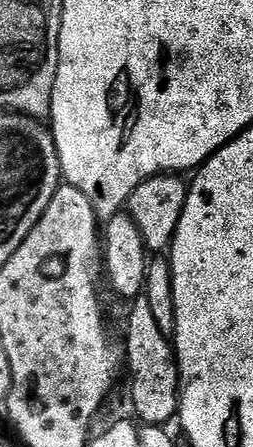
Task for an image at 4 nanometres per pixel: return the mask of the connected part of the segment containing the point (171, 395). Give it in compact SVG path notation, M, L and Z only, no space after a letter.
M145 296L136 298L132 305L129 322L125 325L123 357L127 362L127 377L129 373L133 380L133 409L149 425L165 425L179 413L179 394L183 386L177 373L177 354L172 340L159 331L159 323L155 323L155 314Z

